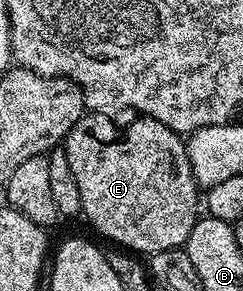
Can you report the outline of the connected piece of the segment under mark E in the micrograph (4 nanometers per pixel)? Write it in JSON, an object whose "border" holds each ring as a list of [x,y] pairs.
{"border":[[[88,112],[64,137],[62,146],[82,196],[83,217],[88,217],[96,225],[102,237],[109,238],[110,243],[125,251],[151,256],[167,250],[179,250],[188,241],[202,206],[202,194],[196,185],[188,147],[185,139],[175,130],[166,128],[166,124],[147,116],[133,119],[129,126],[119,130],[109,115]]]}

